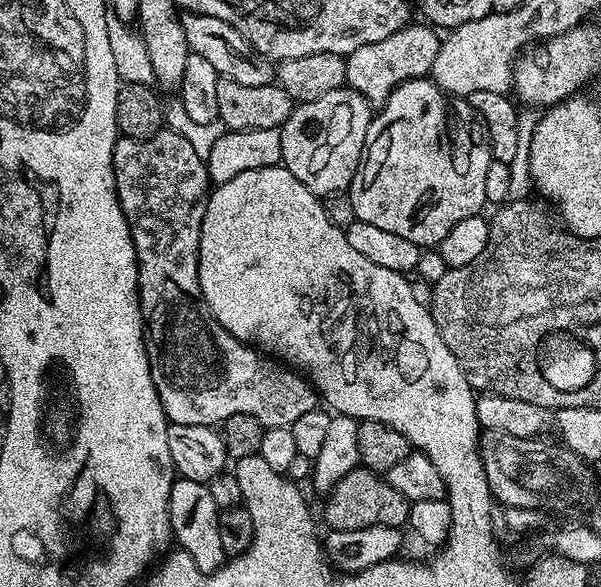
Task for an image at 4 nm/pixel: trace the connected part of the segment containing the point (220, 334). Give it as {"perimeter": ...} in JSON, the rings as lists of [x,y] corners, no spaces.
{"perimeter":[[[160,130],[148,140],[134,140],[128,136],[119,136],[113,150],[113,166],[115,167],[117,198],[121,202],[121,210],[125,214],[127,225],[131,228],[135,257],[139,263],[139,308],[143,312],[145,325],[147,361],[151,367],[153,386],[161,398],[163,413],[167,415],[168,421],[171,424],[215,426],[228,420],[233,414],[249,414],[257,418],[257,422],[261,422],[264,428],[290,428],[293,422],[297,422],[297,418],[301,418],[301,414],[309,414],[309,410],[317,407],[317,393],[314,387],[298,371],[284,366],[280,361],[256,350],[252,345],[243,344],[237,338],[233,338],[233,334],[229,334],[213,318],[199,285],[199,239],[201,238],[201,222],[205,218],[205,206],[209,195],[209,177],[205,160],[197,156],[196,151],[181,134],[170,130]]]}

